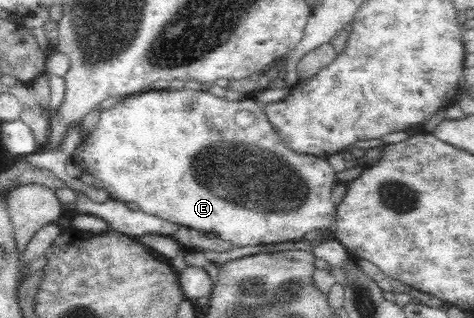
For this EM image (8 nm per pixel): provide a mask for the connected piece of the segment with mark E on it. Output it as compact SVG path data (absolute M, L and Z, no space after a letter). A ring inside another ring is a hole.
M185 87L177 91L153 89L153 91L145 91L145 93L138 93L137 95L131 94L109 109L101 111L96 127L89 132L87 139L84 139L75 148L71 160L77 163L82 170L99 179L103 183L103 189L110 193L111 199L123 203L135 203L135 205L139 205L139 210L155 217L184 225L186 228L191 227L191 229L197 229L197 231L213 233L215 237L220 237L223 241L231 243L232 247L302 240L307 231L328 228L331 221L333 221L332 215L336 207L331 201L331 191L333 191L333 186L339 183L336 177L337 172L324 157L301 154L289 149L285 142L281 140L277 131L273 129L267 114L263 112L262 105L254 97L229 101L225 97L211 95L207 90L191 91L191 89ZM241 110L250 111L255 115L254 123L248 128L241 128L234 120L235 114Z

